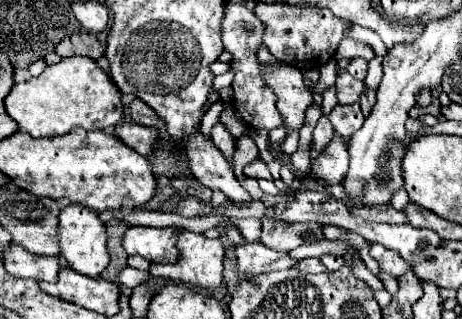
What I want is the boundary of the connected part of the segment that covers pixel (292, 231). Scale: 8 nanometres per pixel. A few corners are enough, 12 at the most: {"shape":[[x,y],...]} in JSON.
{"shape":[[262,220],[260,244],[292,250],[324,240],[316,222],[278,224]]}

